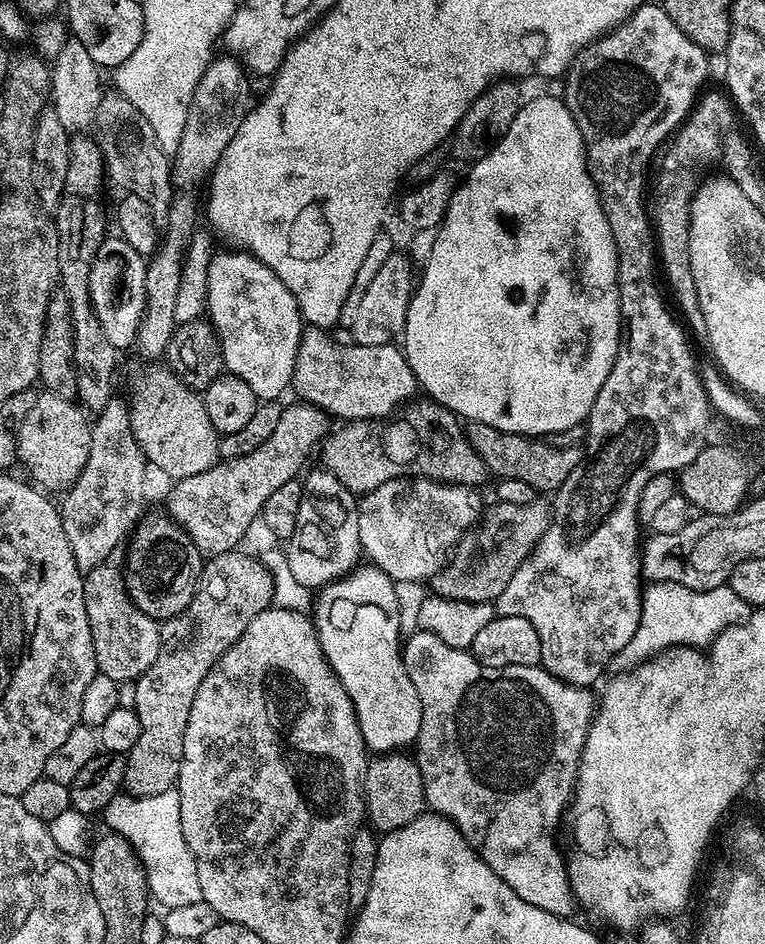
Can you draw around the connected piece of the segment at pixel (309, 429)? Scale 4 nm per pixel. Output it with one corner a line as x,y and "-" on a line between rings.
295,402
283,409
278,426
275,427
270,438
258,446
250,454
242,458
233,460
221,460
210,470
202,470
202,474
187,476
181,480
175,481
171,486
172,493
168,496
167,515
171,516
177,524
181,524
186,530
186,534
194,542
196,549
201,554
211,554
213,556
226,554
237,547
236,544
252,528
252,523
257,523
258,517
263,513
266,506
266,498
278,490
278,486
286,486
286,482
297,479
301,474
300,467
304,464
304,459
312,452
312,447
319,445
321,441
329,435
330,416
327,411
315,404
305,402

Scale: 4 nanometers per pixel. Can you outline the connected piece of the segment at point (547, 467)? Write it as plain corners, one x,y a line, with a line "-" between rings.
469,423
466,428
468,441
474,446
474,450
482,458
482,462
489,468
491,473
497,472
500,476
505,476
508,480
521,480
524,484
529,484
532,488
537,488
540,492
555,493
574,474
574,470
581,467
580,452
576,448
559,448
556,444
548,444
547,439
535,436
520,436
517,432
497,432
490,430
486,424

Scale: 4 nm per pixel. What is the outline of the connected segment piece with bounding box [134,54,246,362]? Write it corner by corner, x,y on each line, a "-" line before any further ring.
224,54
221,60
213,59
205,68
198,86
194,90
194,98
190,102
190,114
186,114
186,130
182,130
182,142
178,142
178,150
174,153
174,167
171,169
171,187
176,187
176,197
172,200
172,213
168,216
168,241
164,249
153,260
149,259
144,271
146,278
146,298
148,306
144,310
144,317
140,321
140,329
136,335
135,351
140,351
145,361
152,362
165,355
168,343
172,341
172,334
178,327
176,320
176,299
180,296
180,255
196,228
196,187
211,173
216,163
222,158
226,146
232,141
232,135
236,133
237,117
232,117
232,107
244,88
245,69
239,60
231,55

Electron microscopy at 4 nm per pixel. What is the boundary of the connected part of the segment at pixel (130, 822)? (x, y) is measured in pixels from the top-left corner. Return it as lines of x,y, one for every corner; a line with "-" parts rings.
119,792
102,810
106,828
131,842
145,863
150,891
164,908
192,905
201,900
196,859
190,854
182,834
180,795
176,792
140,797

